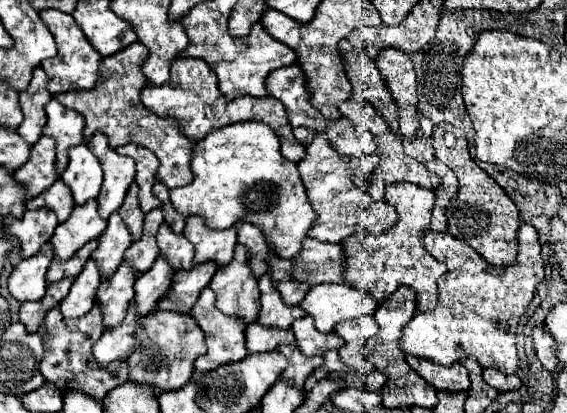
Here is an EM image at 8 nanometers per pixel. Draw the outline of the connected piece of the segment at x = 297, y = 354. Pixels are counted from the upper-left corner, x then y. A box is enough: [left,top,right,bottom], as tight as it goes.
[279,346,323,386]

